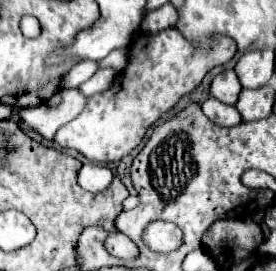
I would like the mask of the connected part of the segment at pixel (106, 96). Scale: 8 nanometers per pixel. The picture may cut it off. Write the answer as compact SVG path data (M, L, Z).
M167 27L155 35L139 31L127 51L127 67L115 77L109 89L87 97L83 113L57 131L57 145L75 149L97 163L119 161L141 143L147 129L165 111L169 111L185 93L193 91L203 81L207 71L211 71L215 65L227 63L235 55L237 47L233 39L221 37L221 43L217 43L215 49L201 53L193 49L193 45L179 33L179 29Z

